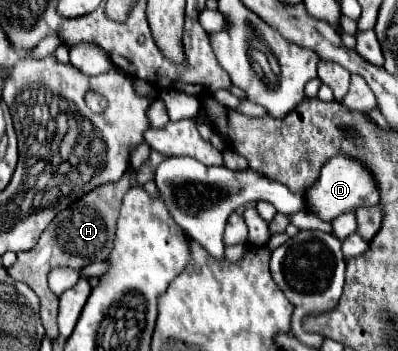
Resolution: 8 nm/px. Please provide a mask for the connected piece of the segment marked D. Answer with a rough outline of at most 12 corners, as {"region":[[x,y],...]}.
{"region":[[332,157],[304,193],[308,211],[332,221],[378,205],[370,171]]}

